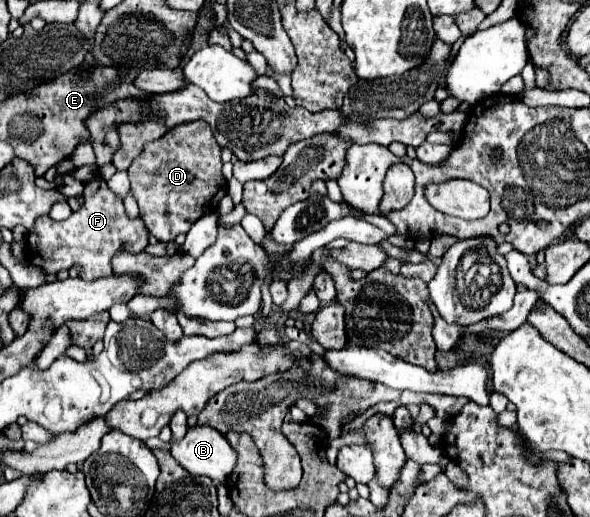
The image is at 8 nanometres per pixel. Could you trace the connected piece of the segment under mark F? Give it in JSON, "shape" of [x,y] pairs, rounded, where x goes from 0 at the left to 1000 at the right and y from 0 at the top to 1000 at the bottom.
{"shape":[[[166,335],[146,354],[146,393],[108,427],[92,427],[81,416],[61,424],[58,443],[44,455],[44,501],[58,516],[75,520],[78,532],[92,532],[102,520],[136,516],[136,540],[159,544],[163,536],[186,532],[190,493],[214,478],[220,489],[241,489],[251,474],[251,443],[244,427],[220,424],[210,408],[207,381],[190,373]]]}

